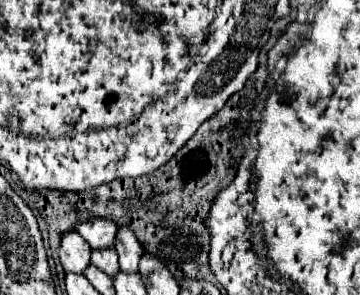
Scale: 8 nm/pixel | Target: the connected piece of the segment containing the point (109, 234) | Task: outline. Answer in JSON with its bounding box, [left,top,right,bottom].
[76,220,118,250]

